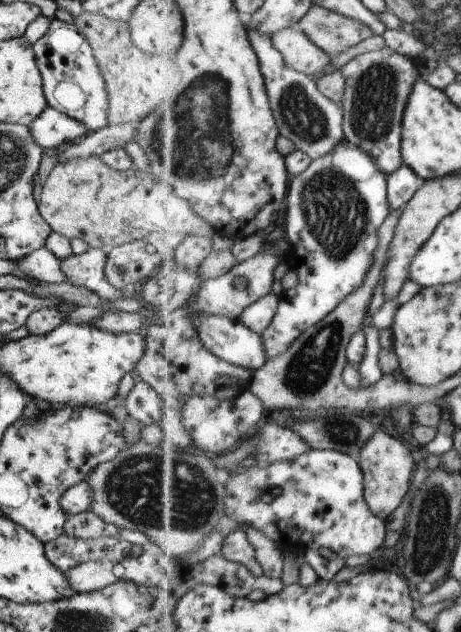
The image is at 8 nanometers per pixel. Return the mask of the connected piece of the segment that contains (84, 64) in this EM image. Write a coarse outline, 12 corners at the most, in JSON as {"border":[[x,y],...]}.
{"border":[[55,17],[31,45],[47,107],[94,132],[107,93],[87,39]]}

